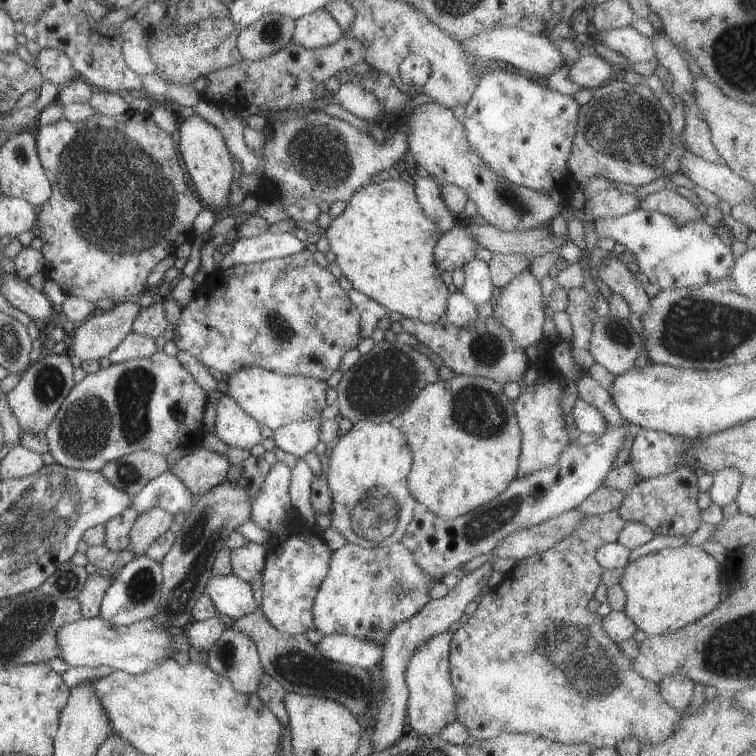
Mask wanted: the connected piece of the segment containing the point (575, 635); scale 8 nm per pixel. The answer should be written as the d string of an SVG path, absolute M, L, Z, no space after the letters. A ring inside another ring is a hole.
M616 510L584 516L584 521L561 542L543 552L519 559L515 566L505 573L500 584L482 596L480 602L476 604L475 611L469 615L467 622L452 634L448 650L448 673L454 688L455 721L459 721L467 729L473 740L494 739L503 733L533 733L544 739L566 745L587 743L593 749L605 746L615 748L621 739L627 737L637 737L640 741L649 741L650 743L661 742L678 725L681 714L662 699L658 683L648 681L633 670L633 661L625 657L617 643L606 636L602 627L602 617L596 612L590 613L587 610L587 602L591 600L595 588L599 586L600 574L603 570L595 560L594 554L600 546L615 541L625 523L626 521L619 516Z

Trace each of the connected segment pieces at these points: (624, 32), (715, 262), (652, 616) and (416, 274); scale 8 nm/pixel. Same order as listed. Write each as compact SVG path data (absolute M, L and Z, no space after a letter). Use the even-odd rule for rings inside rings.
M633 27L609 29L599 34L600 42L624 57L629 64L656 62L651 38L637 33Z
M635 208L620 217L603 217L593 220L599 238L609 238L616 244L624 244L626 249L635 256L639 271L645 274L648 282L657 284L661 289L691 288L723 278L729 274L729 268L735 259L731 249L717 237L715 228L707 225L703 218L681 224L670 216Z
M682 545L678 547L665 547L661 550L638 556L633 562L624 566L619 584L626 596L624 604L625 616L628 616L636 630L642 630L646 636L664 635L673 632L687 623L701 618L716 607L719 602L719 572L721 564L715 558L706 554L701 546Z
M385 179L363 185L345 203L342 214L331 219L323 236L329 243L329 250L335 254L334 262L351 282L352 288L384 306L388 313L397 312L425 324L437 322L444 316L449 293L439 277L441 271L433 260L433 249L441 233L435 223L423 214L413 183L401 179Z

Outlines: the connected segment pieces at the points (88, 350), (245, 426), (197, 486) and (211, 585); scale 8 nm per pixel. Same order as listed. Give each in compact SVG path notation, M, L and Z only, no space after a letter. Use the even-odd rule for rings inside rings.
M123 302L113 306L107 311L93 312L81 326L73 329L74 337L71 346L67 349L69 356L75 355L81 361L106 357L119 343L123 337L132 330L132 322L140 307L131 302Z
M222 394L214 406L214 434L231 448L249 450L262 438L258 422L245 414L228 394Z
M200 447L179 458L169 469L196 498L225 479L230 464L221 453Z
M232 573L210 576L203 593L210 598L217 613L234 620L257 607L251 595L251 585Z

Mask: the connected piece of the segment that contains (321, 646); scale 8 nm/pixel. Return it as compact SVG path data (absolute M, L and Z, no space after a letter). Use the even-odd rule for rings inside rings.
M331 633L321 638L315 646L329 662L362 669L370 670L378 666L382 659L382 646L379 643L351 635Z

